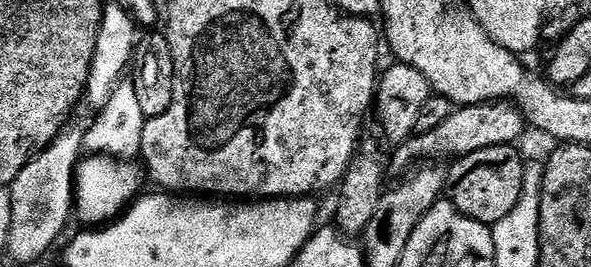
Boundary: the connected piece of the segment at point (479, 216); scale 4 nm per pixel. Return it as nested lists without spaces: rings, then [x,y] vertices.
[[[497,145],[470,153],[453,162],[454,170],[448,173],[448,201],[459,213],[481,225],[493,227],[520,199],[524,187],[526,161],[514,145]]]

